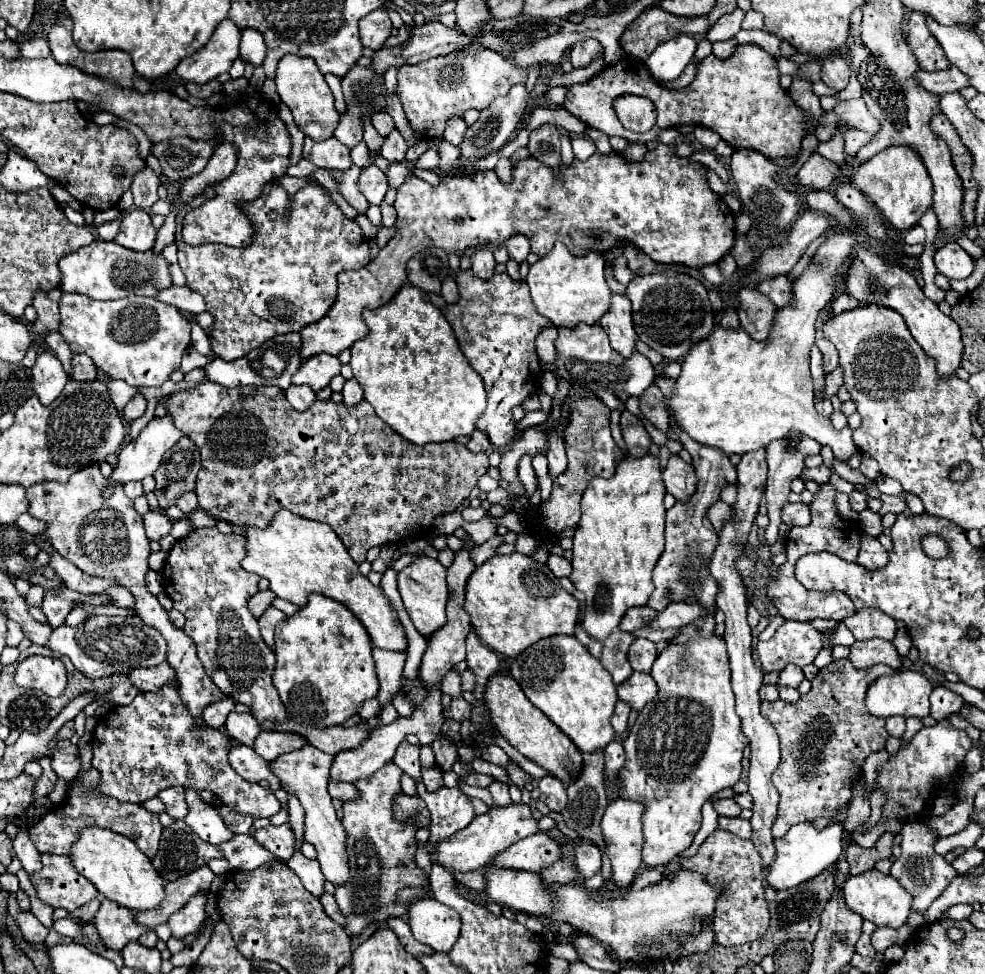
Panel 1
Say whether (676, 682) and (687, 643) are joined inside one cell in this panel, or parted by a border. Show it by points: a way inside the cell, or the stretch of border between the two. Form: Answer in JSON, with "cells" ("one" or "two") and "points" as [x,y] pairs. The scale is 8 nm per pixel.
{"cells":"one","points":[[694,665]]}

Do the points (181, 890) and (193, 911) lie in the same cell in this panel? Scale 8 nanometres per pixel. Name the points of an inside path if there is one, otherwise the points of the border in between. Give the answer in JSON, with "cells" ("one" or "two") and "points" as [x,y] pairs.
{"cells":"two","points":[[167,923],[167,920],[175,912],[184,908],[184,905],[188,904],[191,898],[200,895],[211,895]]}

